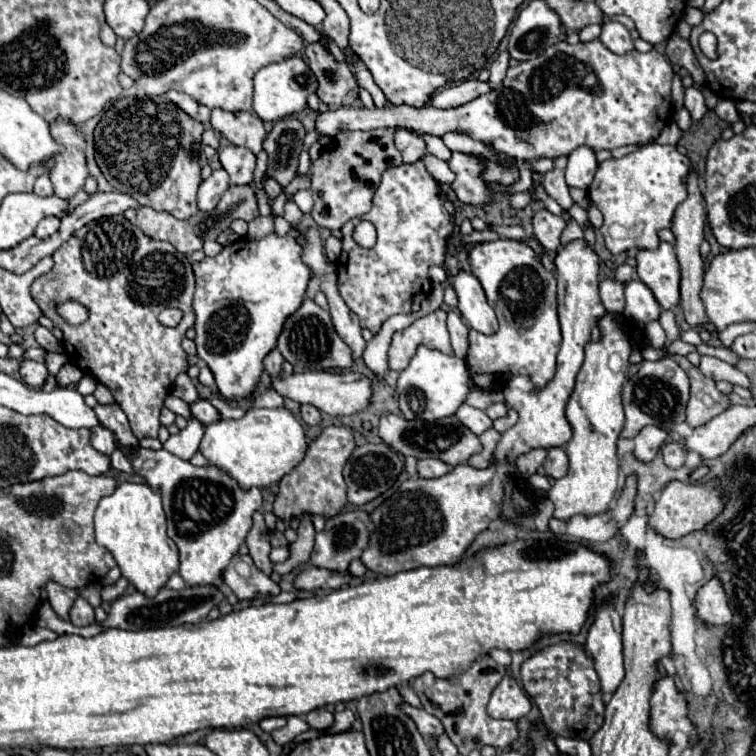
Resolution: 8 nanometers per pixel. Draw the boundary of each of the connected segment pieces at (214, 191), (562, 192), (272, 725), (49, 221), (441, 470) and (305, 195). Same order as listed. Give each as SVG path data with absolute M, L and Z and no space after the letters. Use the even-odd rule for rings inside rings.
M223 168L213 170L213 174L207 180L203 180L199 186L199 196L197 196L199 210L213 210L227 188L229 188L227 172Z
M561 156L559 160L555 160L555 168L549 170L545 176L543 176L543 184L545 184L545 192L555 198L557 202L573 202L571 194L569 194L569 188L565 184L565 164L567 164L567 158Z
M269 716L269 718L259 720L259 726L261 726L261 730L265 730L265 732L273 732L273 730L277 730L277 728L283 728L285 724L287 724L287 718L285 718L285 716Z
M47 216L47 218L43 218L43 220L39 222L39 226L37 226L37 230L35 230L35 236L37 236L37 238L47 238L47 236L51 236L51 234L57 232L57 230L59 230L59 218Z
M423 458L417 462L417 468L419 468L419 476L421 478L439 478L443 474L449 472L449 466L443 464L441 460L435 460L435 458Z
M299 190L299 192L295 192L293 200L295 200L295 204L301 208L301 212L311 212L311 208L313 208L313 198L311 198L311 192L309 192L309 190Z

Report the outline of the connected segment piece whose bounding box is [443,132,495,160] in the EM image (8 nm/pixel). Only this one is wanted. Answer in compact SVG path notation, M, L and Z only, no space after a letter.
M447 132L447 134L443 136L443 142L447 144L447 148L449 148L451 152L467 152L467 154L469 154L469 152L475 152L475 154L483 154L483 156L495 160L495 154L493 154L491 148L487 148L483 142L471 140L469 136L463 136L463 134L459 134L459 132Z

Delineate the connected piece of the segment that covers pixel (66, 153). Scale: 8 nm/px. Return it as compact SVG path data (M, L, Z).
M55 120L49 124L53 140L61 146L61 152L55 154L53 166L47 170L53 182L53 190L59 198L71 198L79 188L83 188L85 178L89 176L87 158L85 158L85 136L81 126L71 124L69 120Z

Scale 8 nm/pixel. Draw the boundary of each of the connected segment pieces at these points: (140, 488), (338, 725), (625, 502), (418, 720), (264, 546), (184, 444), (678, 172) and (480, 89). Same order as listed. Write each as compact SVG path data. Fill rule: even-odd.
M121 482L111 496L99 500L95 512L95 538L113 554L123 576L145 596L155 596L179 568L175 542L165 532L159 488L151 488L149 484Z
M345 708L343 712L335 714L335 724L333 724L333 728L329 732L345 732L345 730L349 730L349 726L351 726L353 720L355 720L353 712L349 708Z
M629 476L629 478L625 480L625 486L623 486L623 490L621 490L619 498L617 498L617 500L615 500L615 504L613 504L613 520L617 522L617 526L619 526L619 528L629 520L629 516L631 516L631 512L633 512L635 486L637 486L635 476Z
M403 704L403 712L413 718L413 722L417 724L417 730L419 730L423 736L425 736L425 734L427 734L427 736L435 736L435 740L437 740L441 734L445 734L445 728L443 728L441 720L435 718L435 716L431 716L431 714L425 712L423 708L413 708L413 706L409 706L409 704Z
M255 512L253 514L253 526L247 534L247 548L249 548L249 556L253 558L255 566L265 572L267 576L273 572L273 562L269 560L269 552L271 552L271 544L269 544L269 534L265 532L267 526L263 522L263 514Z
M189 420L187 428L183 428L175 436L169 436L163 448L183 460L189 460L197 452L201 438L203 438L203 424L199 420Z
M647 144L623 158L611 158L599 164L587 192L589 200L603 214L605 222L601 232L611 254L627 252L629 248L651 250L659 246L659 230L671 228L675 208L687 198L687 176L691 166L691 160L671 144ZM615 228L621 228L617 236L611 232Z
M465 80L465 82L459 82L459 84L453 84L453 86L447 86L439 92L433 94L431 98L431 106L435 108L457 108L457 106L463 106L475 98L479 98L481 94L487 94L491 92L491 86L489 82L481 82L481 80Z

